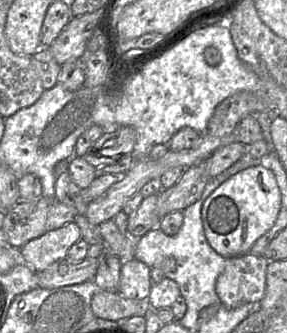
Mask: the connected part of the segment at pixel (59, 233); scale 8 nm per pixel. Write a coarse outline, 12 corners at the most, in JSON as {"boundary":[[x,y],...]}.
{"boundary":[[70,222],[20,248],[25,263],[40,272],[65,259],[81,238]]}

